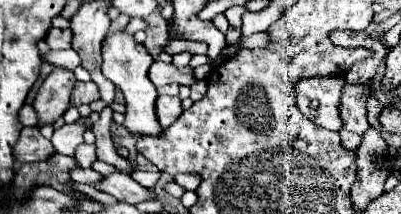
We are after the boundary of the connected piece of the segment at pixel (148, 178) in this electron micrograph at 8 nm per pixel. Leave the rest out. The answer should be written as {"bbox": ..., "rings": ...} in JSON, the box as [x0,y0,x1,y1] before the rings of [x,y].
{"bbox":[131,171,161,187],"rings":[[[133,171],[131,177],[137,179],[137,183],[141,183],[143,187],[155,187],[157,179],[161,176],[161,172],[149,172],[149,171]]]}

